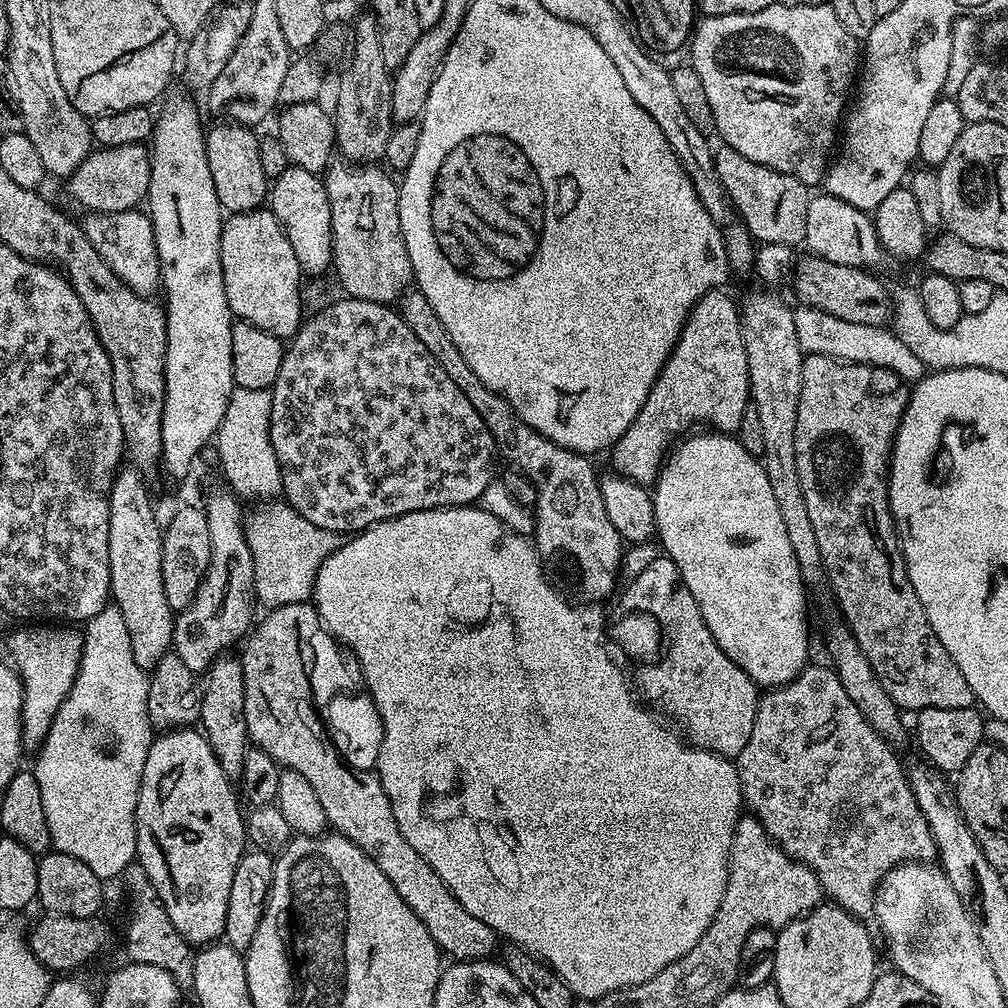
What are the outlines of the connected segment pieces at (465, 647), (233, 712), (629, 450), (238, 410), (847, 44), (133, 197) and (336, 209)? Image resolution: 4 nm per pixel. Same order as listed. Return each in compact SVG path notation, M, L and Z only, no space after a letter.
M479 506L431 508L421 512L408 512L405 516L399 516L393 520L383 520L370 526L365 532L357 532L351 538L345 539L340 547L330 554L330 558L322 562L316 575L312 600L324 627L351 655L355 656L359 671L364 671L364 684L368 687L367 695L371 697L384 724L384 737L374 771L390 798L390 806L394 810L398 830L402 830L402 838L406 838L406 842L410 842L410 846L414 846L414 850L418 850L418 854L426 858L426 862L430 862L430 866L434 868L434 874L438 874L438 878L446 882L450 894L454 894L454 898L458 898L458 902L462 902L464 909L474 914L478 922L486 922L486 926L490 926L490 930L494 930L497 937L504 939L505 936L506 939L516 943L513 945L517 949L529 952L531 956L543 960L548 967L556 971L558 978L562 978L562 982L566 982L566 986L570 986L573 997L580 999L581 996L584 1000L595 1002L606 994L623 988L633 988L654 978L654 974L666 970L666 966L678 962L678 958L690 954L690 950L698 946L698 938L702 938L702 934L706 934L706 926L714 922L714 914L718 914L718 906L722 906L722 894L726 894L728 862L732 859L734 830L742 815L742 797L736 765L729 757L720 756L716 752L708 752L704 748L697 748L685 742L679 731L669 727L651 707L642 703L637 693L637 697L632 693L623 670L616 665L615 658L608 653L610 636L609 633L608 636L604 633L604 612L600 609L603 607L596 602L576 603L571 599L564 600L563 594L548 579L550 579L549 573L540 563L540 555L536 553L535 543L527 536L520 536L510 531L485 508Z
M232 654L217 658L208 669L202 687L204 697L199 727L210 742L210 750L214 750L214 758L218 758L218 766L222 766L229 780L239 781L242 762L246 762L246 754L250 747L246 726L246 682L239 659L235 655L232 657Z
M724 290L707 292L690 310L680 331L678 342L672 348L672 353L668 355L668 361L665 362L663 370L658 374L648 401L642 406L638 418L630 422L626 434L622 434L622 438L618 438L618 442L610 449L611 467L620 475L630 478L635 484L655 485L656 478L660 475L660 469L670 451L670 445L689 430L697 426L707 426L717 432L732 434L739 429L742 410L746 410L746 406L750 403L748 363L744 349L744 327L740 325L740 313L738 304L735 304Z
M233 387L230 394L230 402L226 402L226 414L222 414L222 422L218 426L216 435L214 437L214 445L218 452L220 462L218 465L219 471L224 471L224 476L228 479L227 487L239 497L245 498L249 496L250 499L256 500L252 502L268 502L273 498L279 497L282 492L282 470L278 466L278 454L274 454L274 446L270 442L270 406L272 405L272 393L267 388L262 390L246 390L245 388Z
M777 2L774 6L766 6L757 12L704 16L693 31L690 45L690 65L698 72L703 89L706 90L707 101L710 102L710 108L713 110L715 135L720 135L724 139L721 141L727 147L738 150L738 154L742 154L742 158L750 158L750 162L758 162L758 166L766 166L770 170L790 174L794 178L798 178L798 182L809 186L819 185L823 181L824 173L828 170L830 157L833 155L832 143L835 140L837 143L838 129L842 124L842 117L845 115L846 105L849 103L850 93L853 91L861 60L861 45L850 34L850 30L846 30L846 26L842 26L842 22L838 22L838 14L834 14L832 5L828 2L824 2L824 4L784 4L784 2Z
M144 144L97 147L80 163L78 170L67 177L66 184L69 194L85 208L85 213L130 211L145 203L151 169L152 157Z
M333 163L323 177L330 198L332 268L344 287L345 297L395 305L413 283L410 254L406 254L398 214L400 190L397 181L392 181L392 176L380 166L342 163Z

